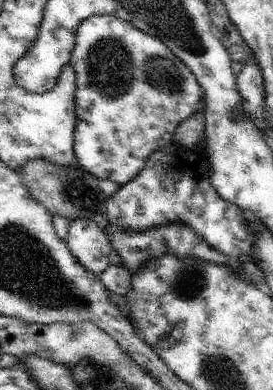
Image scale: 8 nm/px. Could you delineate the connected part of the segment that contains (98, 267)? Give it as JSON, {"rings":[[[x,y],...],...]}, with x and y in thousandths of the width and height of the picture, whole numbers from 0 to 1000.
{"rings":[[[260,564],[238,621],[264,654],[348,703],[366,705],[403,679],[396,654],[414,638],[392,590],[366,587],[348,567]]]}

